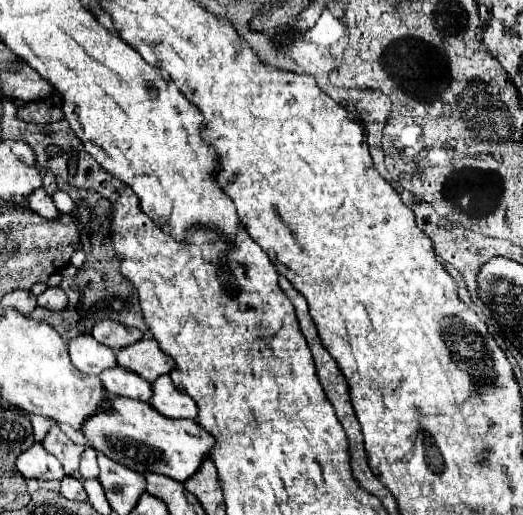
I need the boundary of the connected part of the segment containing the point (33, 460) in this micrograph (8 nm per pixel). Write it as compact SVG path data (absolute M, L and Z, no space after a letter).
M40 442L22 452L16 458L16 468L24 478L40 478L40 480L62 480L64 470L60 462L48 454Z

